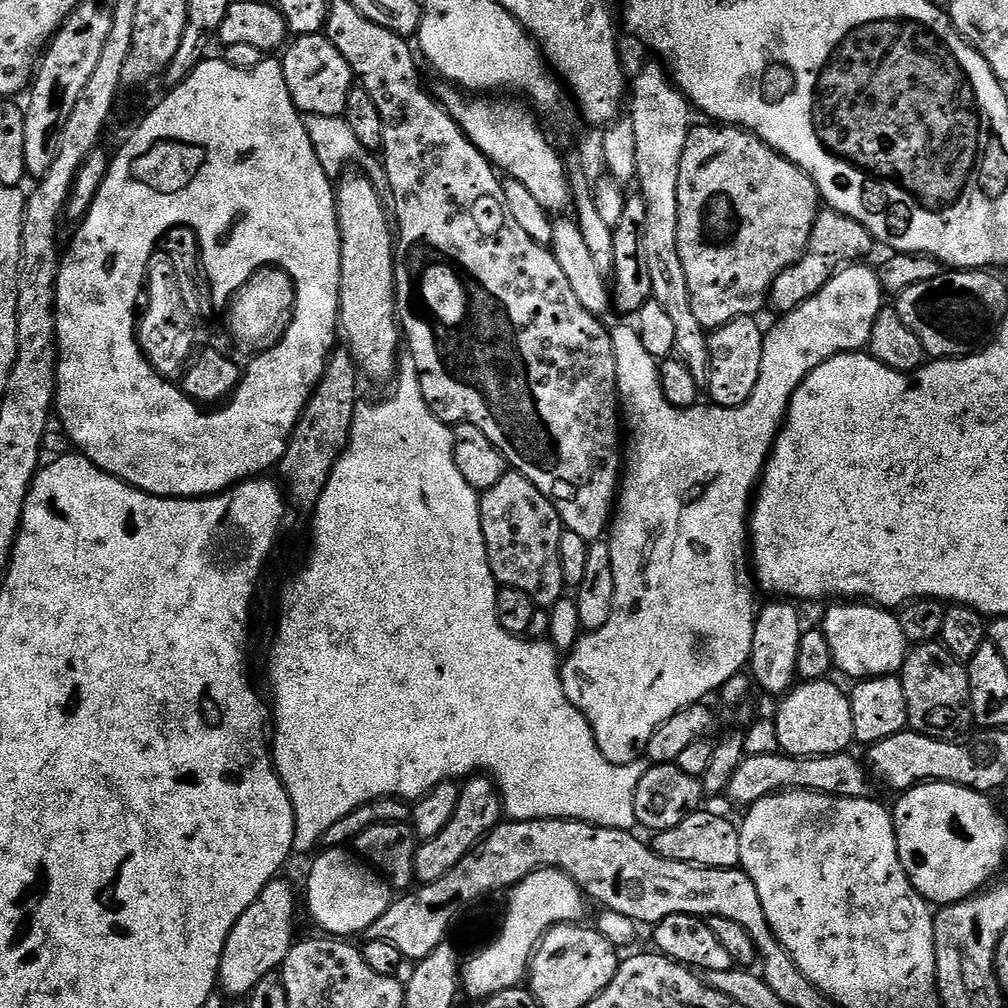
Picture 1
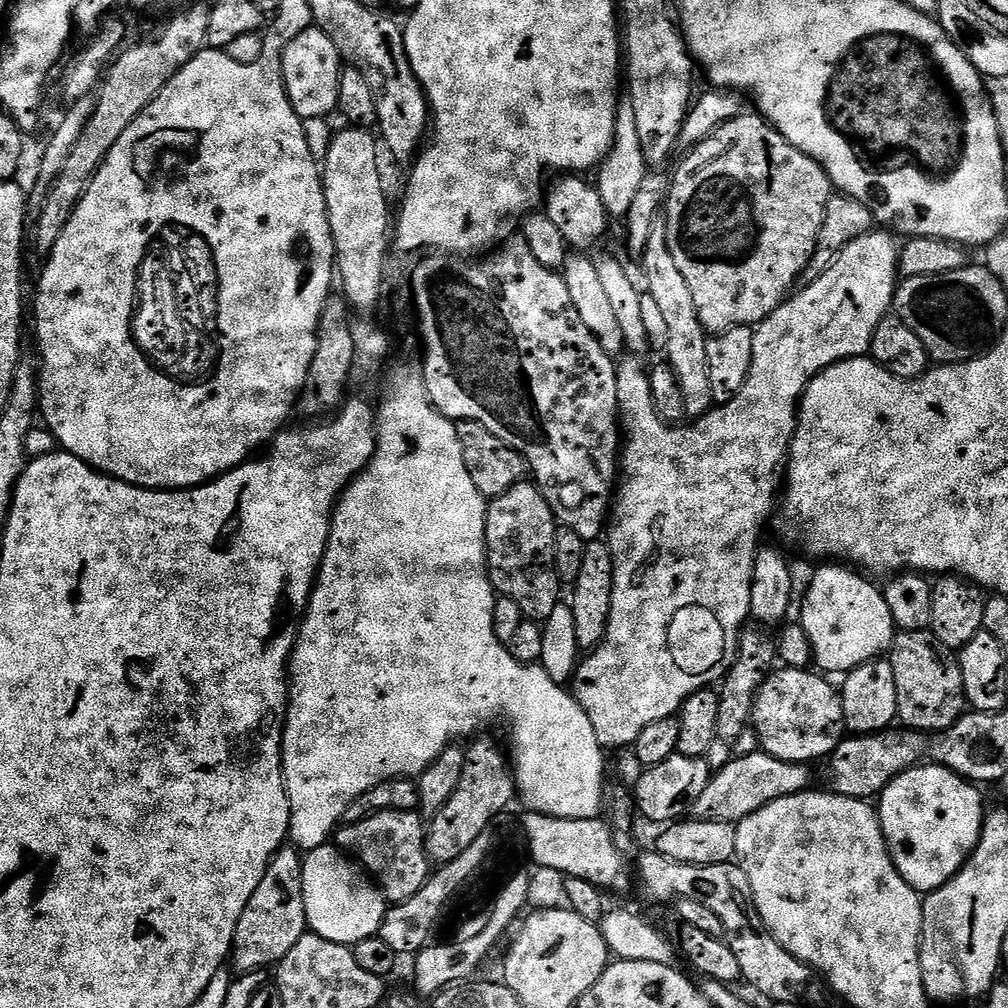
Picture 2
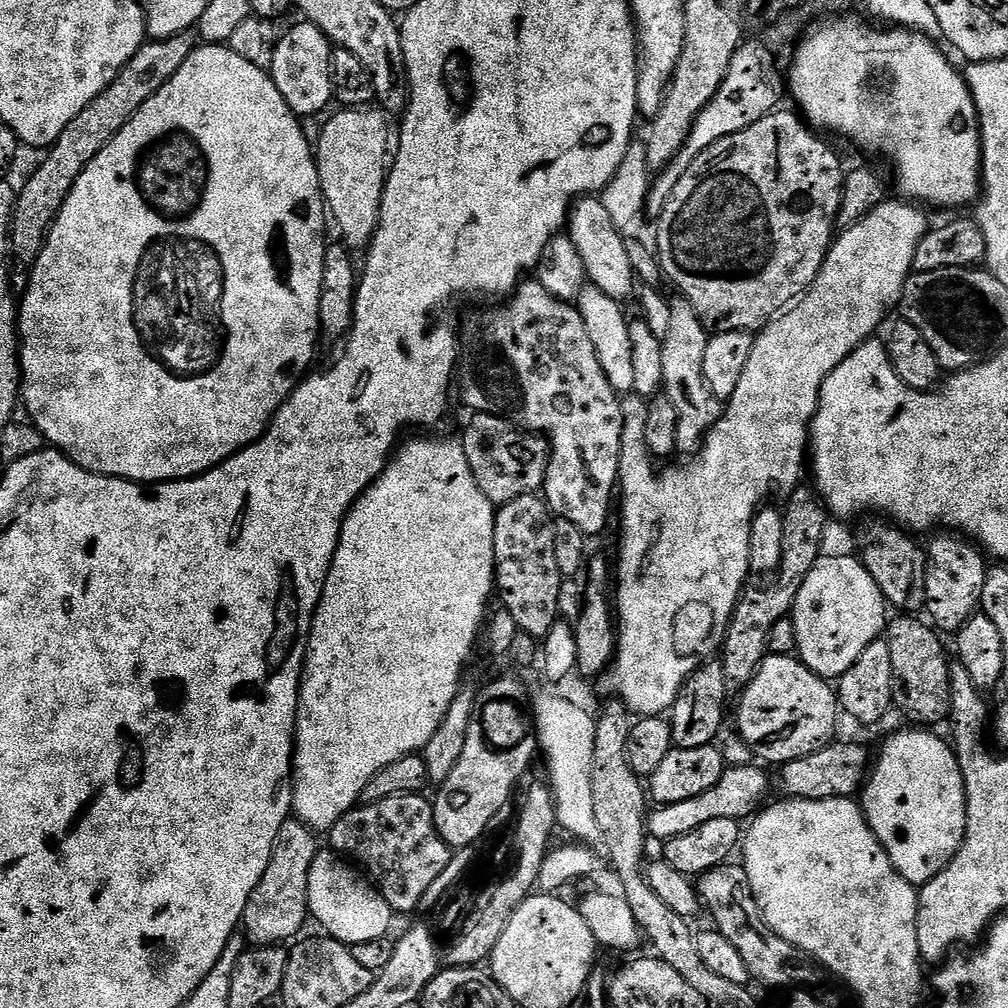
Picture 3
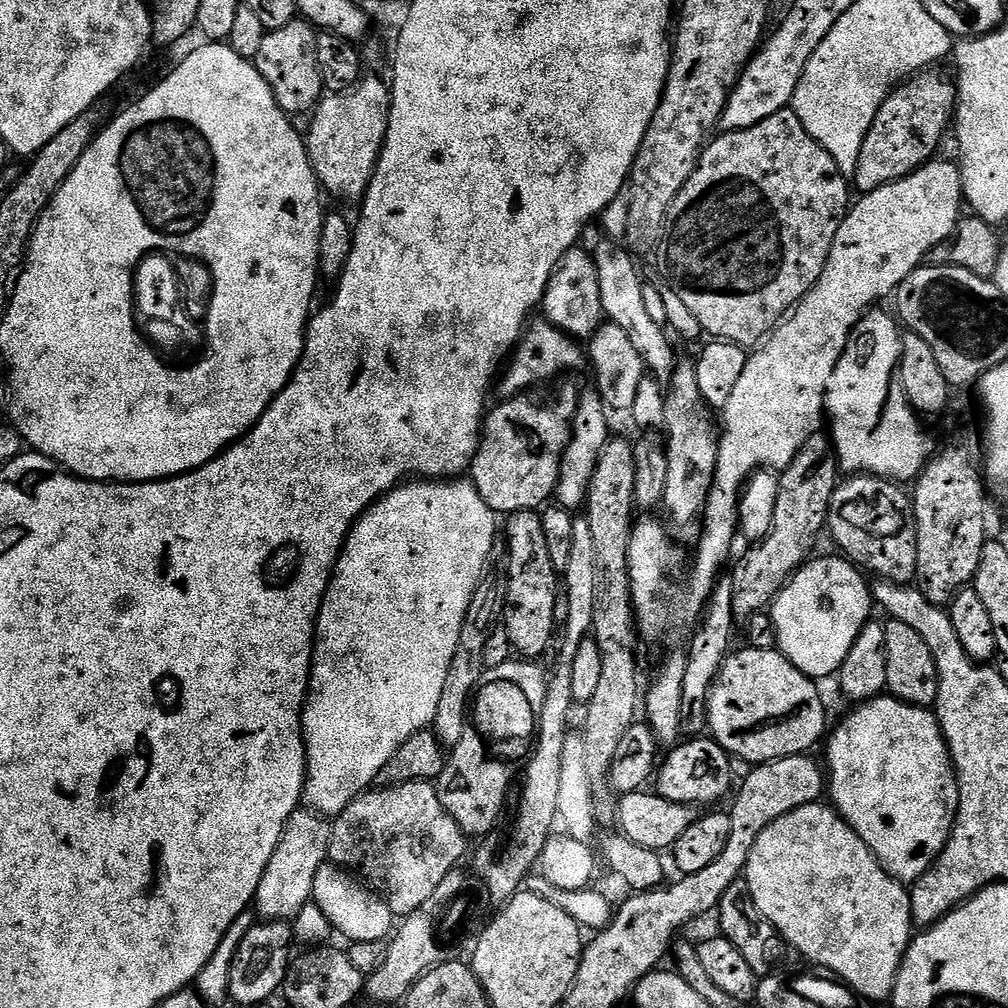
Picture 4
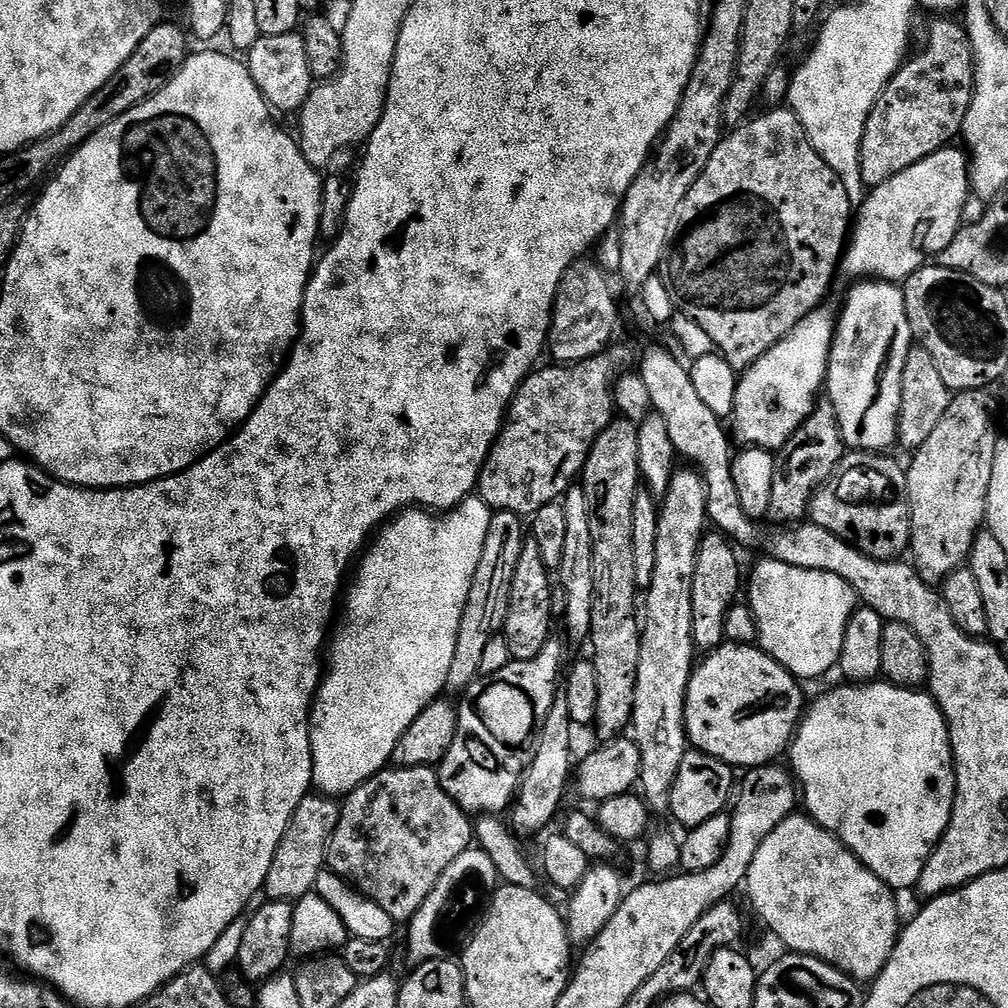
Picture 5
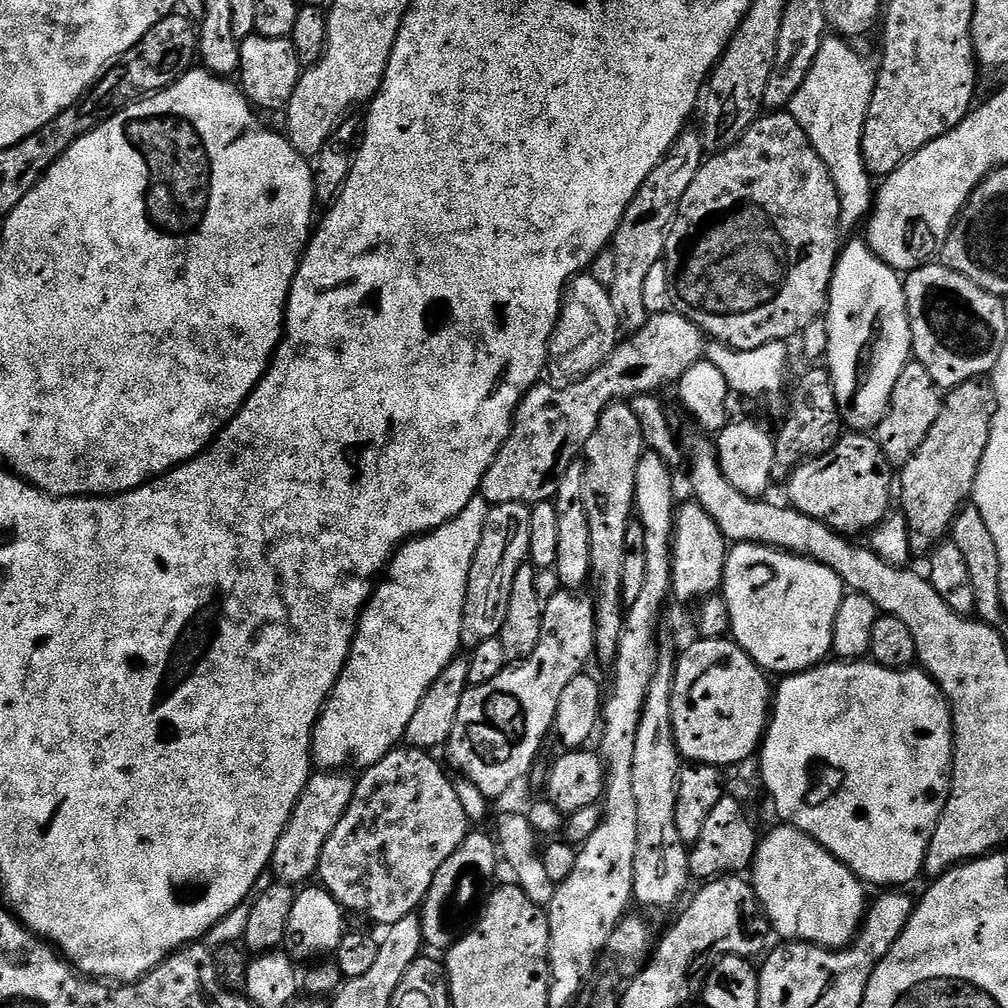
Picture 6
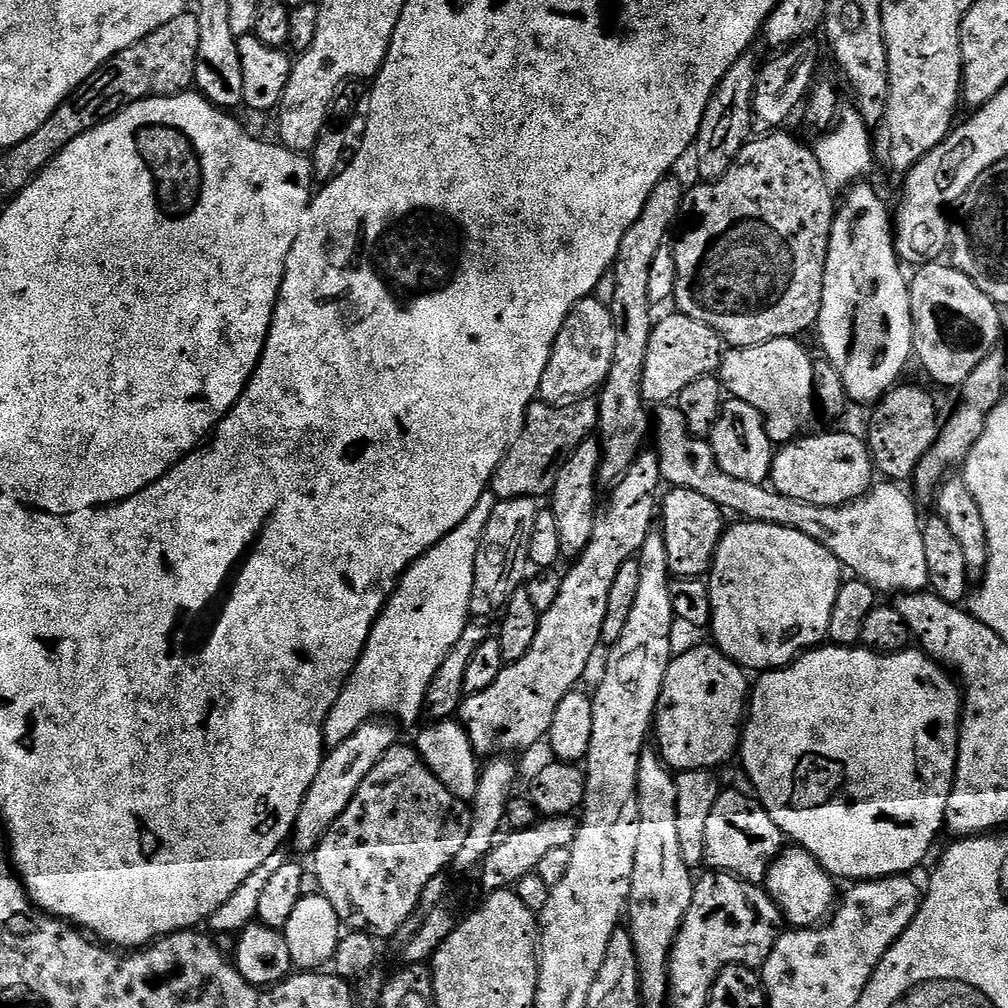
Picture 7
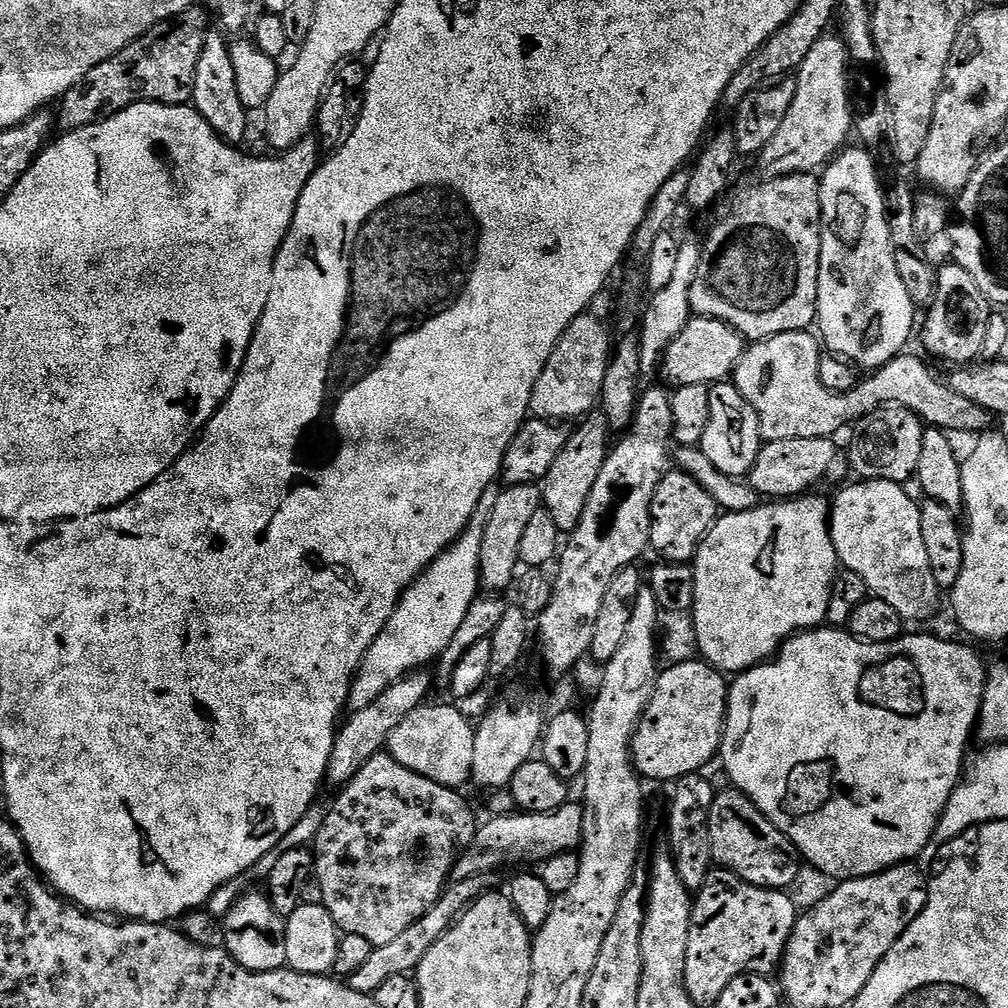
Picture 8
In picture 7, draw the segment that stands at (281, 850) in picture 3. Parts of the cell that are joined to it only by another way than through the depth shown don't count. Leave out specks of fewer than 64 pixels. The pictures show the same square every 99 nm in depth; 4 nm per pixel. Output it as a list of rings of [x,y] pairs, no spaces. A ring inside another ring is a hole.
[[[373,718],[364,724],[346,742],[338,742],[338,746],[328,748],[324,760],[318,766],[318,774],[314,774],[314,782],[310,782],[310,790],[306,790],[306,798],[302,802],[302,810],[298,810],[298,818],[292,827],[290,844],[300,852],[315,853],[320,839],[328,833],[330,826],[338,822],[342,810],[350,806],[350,798],[358,794],[358,786],[362,786],[362,778],[378,766],[382,754],[390,750],[398,742],[398,736],[390,725]]]

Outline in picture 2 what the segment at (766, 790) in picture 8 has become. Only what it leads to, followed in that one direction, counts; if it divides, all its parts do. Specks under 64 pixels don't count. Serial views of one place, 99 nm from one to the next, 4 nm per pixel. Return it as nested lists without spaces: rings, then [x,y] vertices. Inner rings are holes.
[[[920,764],[898,774],[880,793],[878,815],[888,853],[898,874],[914,891],[927,894],[938,890],[972,857],[986,815],[979,791],[957,772],[937,764]]]

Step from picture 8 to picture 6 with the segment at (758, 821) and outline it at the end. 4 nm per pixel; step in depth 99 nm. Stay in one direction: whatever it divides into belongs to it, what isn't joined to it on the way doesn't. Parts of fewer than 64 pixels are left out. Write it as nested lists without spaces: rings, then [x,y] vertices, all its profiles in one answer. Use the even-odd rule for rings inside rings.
[[[727,794],[710,810],[706,826],[702,828],[702,838],[691,845],[688,854],[688,871],[693,881],[707,882],[729,874],[740,874],[751,869],[756,858],[758,835],[756,824],[748,817],[749,809]]]

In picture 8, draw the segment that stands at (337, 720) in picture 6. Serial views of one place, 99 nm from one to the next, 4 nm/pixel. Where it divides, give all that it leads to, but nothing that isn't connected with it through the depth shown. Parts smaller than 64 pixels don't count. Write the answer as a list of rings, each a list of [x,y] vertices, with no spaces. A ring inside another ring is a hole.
[[[491,499],[480,500],[464,533],[404,591],[390,622],[386,622],[382,634],[374,638],[360,664],[360,671],[352,678],[348,704],[353,709],[370,706],[370,702],[374,702],[374,698],[378,698],[382,690],[386,690],[409,672],[423,669],[439,660],[446,646],[450,646],[450,638],[454,638],[462,618],[466,618],[466,610],[470,610],[482,588],[482,534],[486,534],[486,522],[490,520],[491,509]]]

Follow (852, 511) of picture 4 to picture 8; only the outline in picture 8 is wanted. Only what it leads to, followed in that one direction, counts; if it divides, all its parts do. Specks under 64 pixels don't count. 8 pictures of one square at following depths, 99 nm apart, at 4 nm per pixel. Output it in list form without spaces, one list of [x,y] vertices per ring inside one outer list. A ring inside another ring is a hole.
[[[794,438],[790,441],[770,441],[761,447],[752,471],[746,480],[762,498],[795,498],[811,493],[823,480],[840,480],[850,472],[850,460],[845,449],[836,445],[835,439]]]

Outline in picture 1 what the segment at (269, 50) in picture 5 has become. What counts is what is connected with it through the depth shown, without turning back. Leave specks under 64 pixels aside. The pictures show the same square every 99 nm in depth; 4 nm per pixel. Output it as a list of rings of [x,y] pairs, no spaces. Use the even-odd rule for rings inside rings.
[[[297,35],[287,45],[283,53],[285,56],[282,56],[284,85],[290,90],[290,98],[301,114],[343,116],[346,110],[346,98],[350,98],[350,90],[354,86],[352,68],[346,62],[346,58],[338,54],[338,50],[328,40],[327,35],[304,35]]]

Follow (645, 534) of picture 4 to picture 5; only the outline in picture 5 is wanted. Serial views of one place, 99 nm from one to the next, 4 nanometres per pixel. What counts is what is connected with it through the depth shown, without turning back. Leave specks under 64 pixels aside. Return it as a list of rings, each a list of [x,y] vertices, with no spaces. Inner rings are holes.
[[[959,147],[940,148],[934,154],[922,158],[922,162],[914,162],[906,170],[894,174],[886,183],[871,189],[865,195],[863,204],[859,205],[850,228],[842,257],[842,272],[852,278],[875,278],[885,282],[903,282],[913,276],[919,268],[925,267],[931,258],[939,257],[946,246],[962,227],[964,203],[970,197],[970,181],[968,179],[969,157]],[[828,306],[815,308],[790,334],[766,350],[762,358],[743,369],[730,417],[731,431],[737,441],[741,440],[741,445],[778,450],[816,409],[828,378],[828,359],[837,319],[837,313],[831,312]]]

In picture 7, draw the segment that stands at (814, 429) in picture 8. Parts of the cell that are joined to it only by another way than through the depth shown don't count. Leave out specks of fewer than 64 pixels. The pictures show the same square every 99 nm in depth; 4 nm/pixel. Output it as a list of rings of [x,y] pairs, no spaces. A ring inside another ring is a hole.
[[[795,337],[772,339],[756,347],[730,348],[720,363],[718,378],[735,399],[754,406],[764,417],[764,428],[774,444],[791,443],[815,411],[813,356]]]

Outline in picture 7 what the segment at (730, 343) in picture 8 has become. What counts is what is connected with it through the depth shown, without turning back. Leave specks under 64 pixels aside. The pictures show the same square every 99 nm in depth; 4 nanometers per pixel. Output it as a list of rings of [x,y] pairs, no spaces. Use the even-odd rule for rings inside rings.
[[[679,314],[664,316],[661,320],[659,317],[652,326],[644,377],[640,383],[645,401],[652,406],[668,406],[679,401],[682,390],[686,390],[690,382],[719,373],[725,351],[724,341],[710,326]]]

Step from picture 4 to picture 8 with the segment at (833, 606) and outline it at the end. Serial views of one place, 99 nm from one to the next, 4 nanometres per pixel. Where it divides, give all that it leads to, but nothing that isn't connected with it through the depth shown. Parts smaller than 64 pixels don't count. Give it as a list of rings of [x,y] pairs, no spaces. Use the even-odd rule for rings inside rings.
[[[820,494],[784,498],[779,502],[764,502],[759,508],[751,508],[745,512],[724,512],[717,519],[716,525],[708,532],[708,537],[700,543],[700,549],[696,551],[695,561],[691,565],[694,574],[694,606],[691,615],[694,629],[697,631],[699,655],[718,671],[725,674],[747,672],[749,668],[754,668],[758,664],[773,659],[785,640],[801,632],[821,627],[827,621],[830,594],[832,593],[832,584],[836,581],[838,561],[832,535],[828,532],[830,504],[827,499],[824,501],[822,497],[816,495]]]

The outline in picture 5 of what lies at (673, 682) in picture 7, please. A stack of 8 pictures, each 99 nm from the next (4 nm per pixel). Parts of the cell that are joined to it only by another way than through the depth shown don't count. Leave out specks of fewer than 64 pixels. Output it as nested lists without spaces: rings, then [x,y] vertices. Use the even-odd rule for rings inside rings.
[[[725,642],[719,648],[711,649],[704,661],[697,663],[692,669],[692,677],[688,683],[688,693],[684,703],[684,729],[688,731],[688,743],[697,752],[705,752],[722,762],[731,764],[733,769],[747,770],[750,768],[760,768],[763,764],[771,764],[781,759],[780,755],[789,751],[792,737],[799,728],[801,719],[806,711],[806,699],[801,681],[797,680],[788,669],[782,667],[773,656],[767,656],[765,652],[756,644],[734,644]]]

